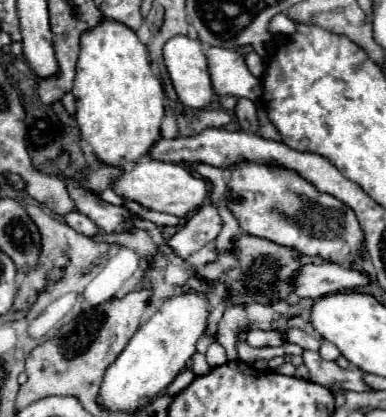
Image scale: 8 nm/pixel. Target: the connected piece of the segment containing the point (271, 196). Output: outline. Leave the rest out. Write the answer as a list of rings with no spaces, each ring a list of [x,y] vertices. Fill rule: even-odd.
[[[244,162],[232,168],[228,192],[228,208],[250,236],[266,238],[274,244],[294,248],[298,254],[318,256],[334,264],[348,264],[366,254],[364,232],[356,214],[332,194],[318,192],[292,170]]]

